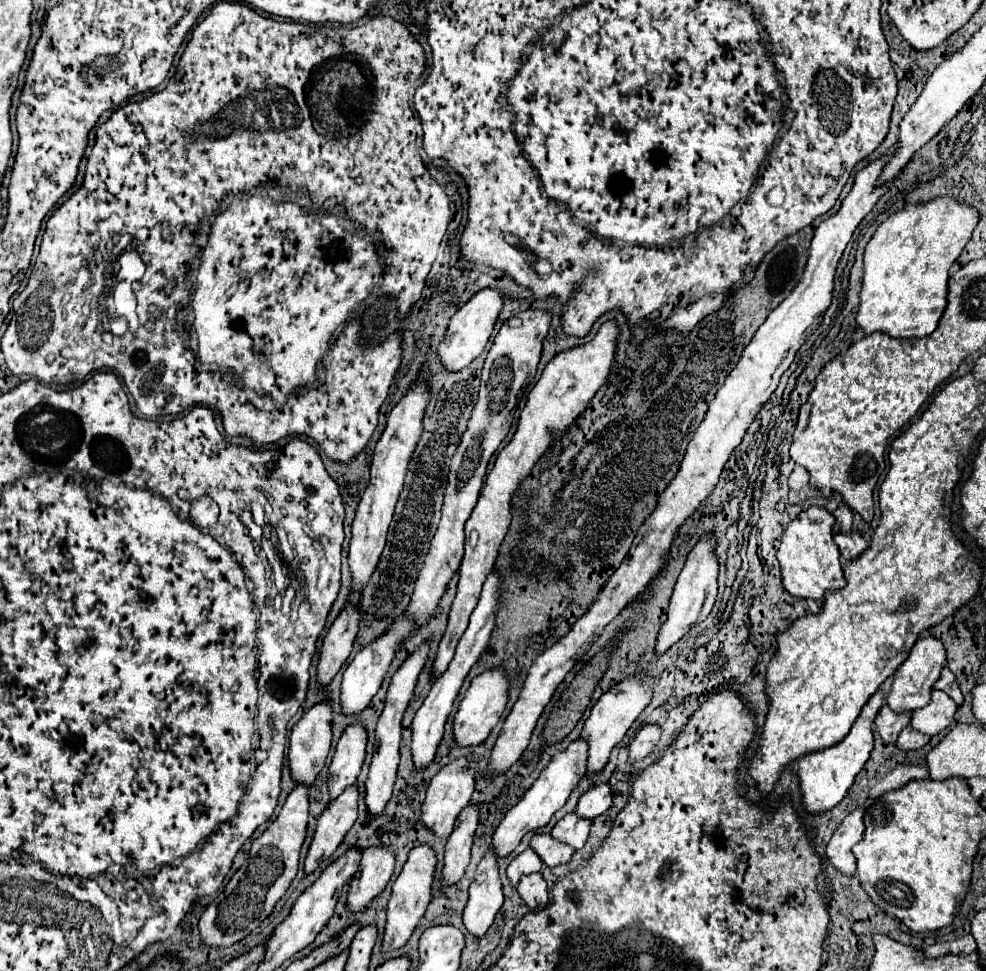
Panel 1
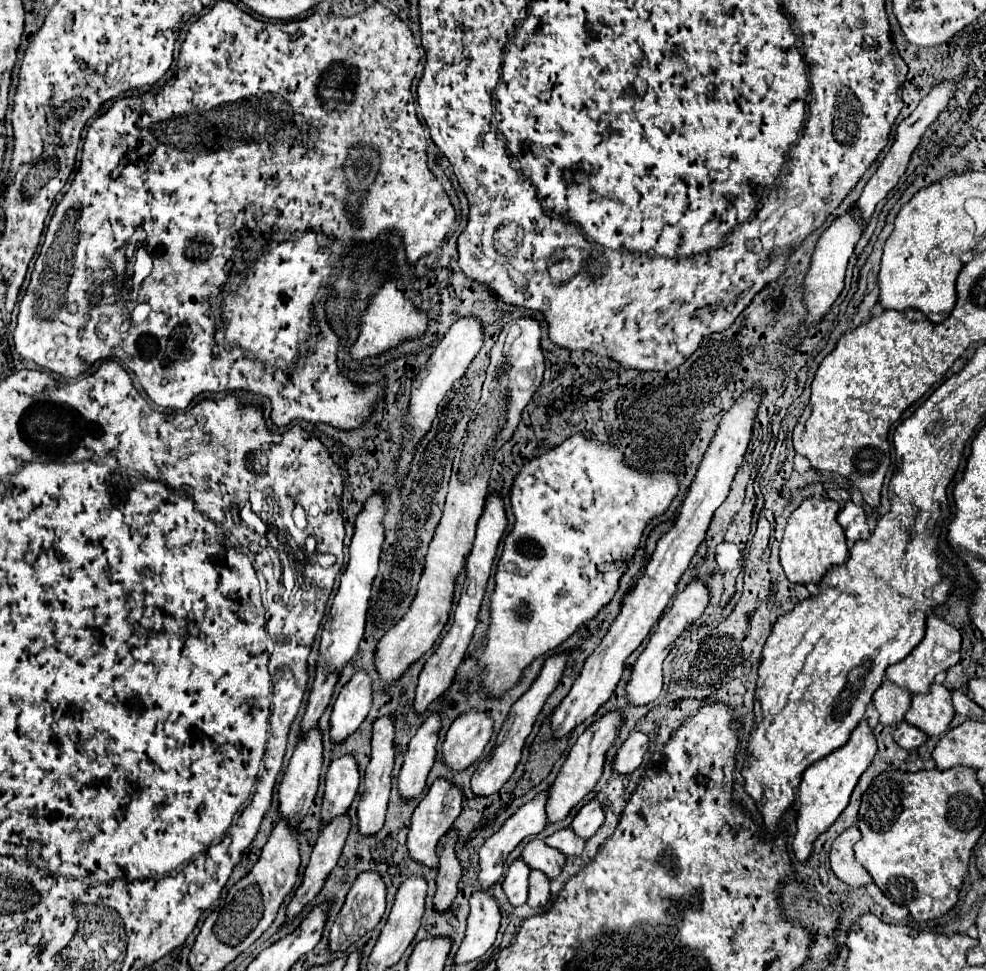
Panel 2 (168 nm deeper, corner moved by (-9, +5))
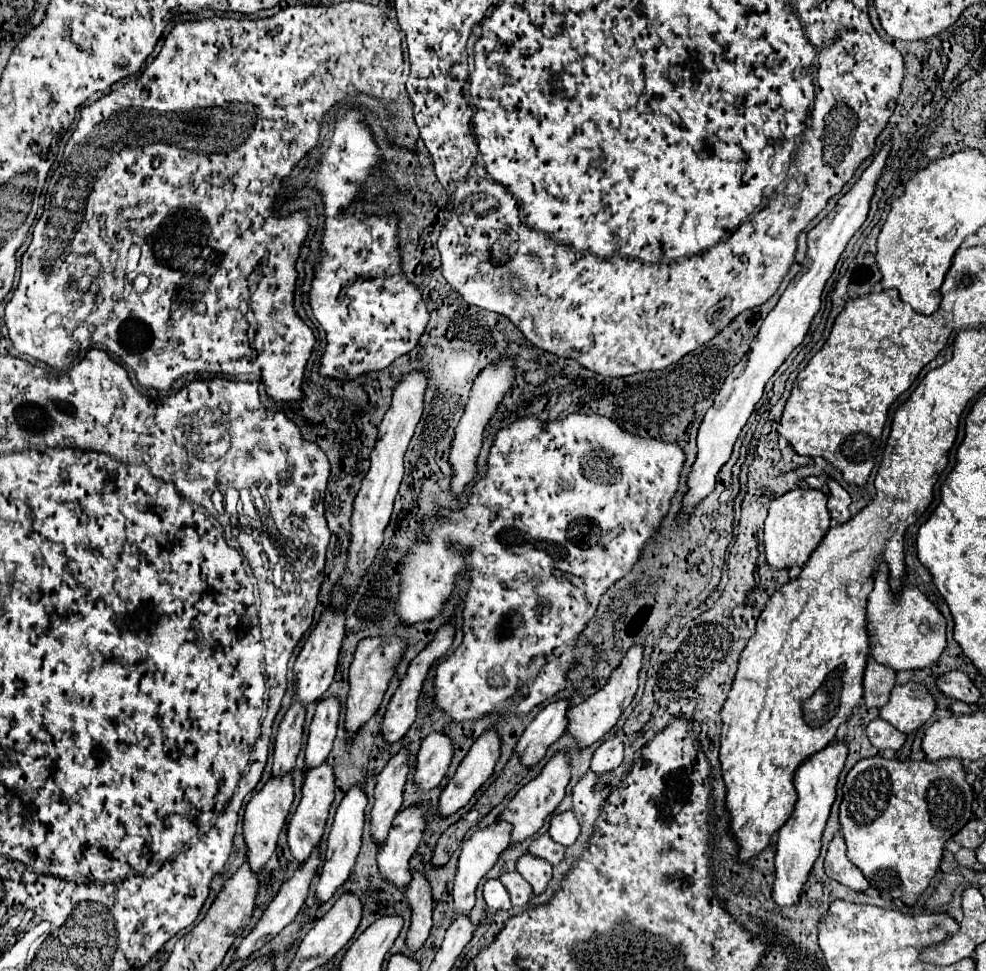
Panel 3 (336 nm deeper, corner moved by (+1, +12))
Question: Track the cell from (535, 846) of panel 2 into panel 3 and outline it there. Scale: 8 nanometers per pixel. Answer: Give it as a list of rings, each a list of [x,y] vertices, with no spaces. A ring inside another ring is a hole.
[[[529,851],[525,855],[519,857],[517,861],[517,871],[529,881],[529,885],[533,887],[535,895],[543,893],[549,879],[551,879],[551,871],[553,871],[553,865],[545,863],[545,859],[537,857],[537,855],[531,855]]]

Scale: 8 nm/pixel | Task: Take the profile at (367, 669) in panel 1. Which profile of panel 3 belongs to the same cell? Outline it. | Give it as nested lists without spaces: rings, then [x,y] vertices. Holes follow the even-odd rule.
[[[327,697],[319,701],[315,717],[309,727],[309,739],[307,739],[307,753],[305,753],[305,769],[321,765],[327,755],[331,753],[335,733],[337,733],[337,723],[341,715],[341,703],[337,697]]]

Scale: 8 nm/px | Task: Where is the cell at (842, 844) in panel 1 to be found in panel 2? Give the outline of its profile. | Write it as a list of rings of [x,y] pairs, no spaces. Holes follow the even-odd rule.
[[[851,826],[849,830],[845,830],[839,838],[835,838],[829,860],[831,860],[831,870],[833,874],[849,884],[849,886],[867,886],[871,884],[871,876],[867,874],[867,870],[863,870],[863,866],[859,866],[859,862],[855,862],[853,856],[853,846],[855,842],[861,838],[861,832],[857,826]]]

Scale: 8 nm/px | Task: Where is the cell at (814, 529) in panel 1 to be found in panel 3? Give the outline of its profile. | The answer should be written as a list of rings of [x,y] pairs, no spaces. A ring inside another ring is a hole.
[[[793,489],[777,497],[765,519],[765,557],[773,569],[791,569],[793,565],[803,567],[809,555],[819,547],[829,531],[827,495],[817,489]]]

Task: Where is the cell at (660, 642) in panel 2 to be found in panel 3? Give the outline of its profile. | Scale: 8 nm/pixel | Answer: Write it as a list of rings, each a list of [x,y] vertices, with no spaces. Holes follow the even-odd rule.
[[[635,643],[625,657],[621,659],[619,667],[611,673],[611,677],[607,679],[605,687],[599,689],[595,695],[591,695],[587,701],[583,701],[581,705],[575,705],[569,709],[569,733],[575,735],[577,745],[579,747],[587,747],[595,741],[599,741],[619,719],[621,711],[625,707],[629,707],[629,703],[633,701],[635,693],[637,693],[637,683],[639,683],[639,671],[641,671],[641,663],[643,663],[643,643]]]

